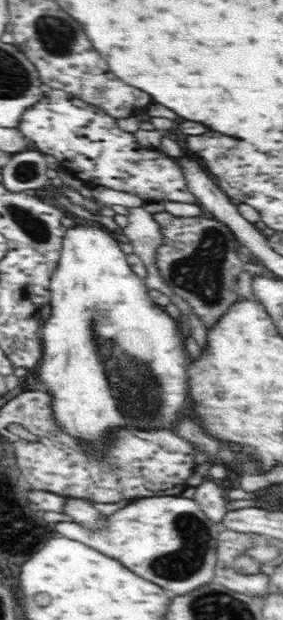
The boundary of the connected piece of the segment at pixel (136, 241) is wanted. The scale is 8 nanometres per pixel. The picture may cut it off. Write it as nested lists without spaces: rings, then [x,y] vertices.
[[[143,207],[128,210],[128,225],[123,228],[123,234],[129,238],[134,253],[145,263],[147,276],[144,283],[149,289],[159,290],[170,297],[171,302],[178,305],[182,314],[189,314],[192,308],[189,304],[184,304],[181,298],[173,295],[165,279],[159,274],[157,262],[157,248],[163,244],[161,235],[161,225],[155,221],[155,217]]]

